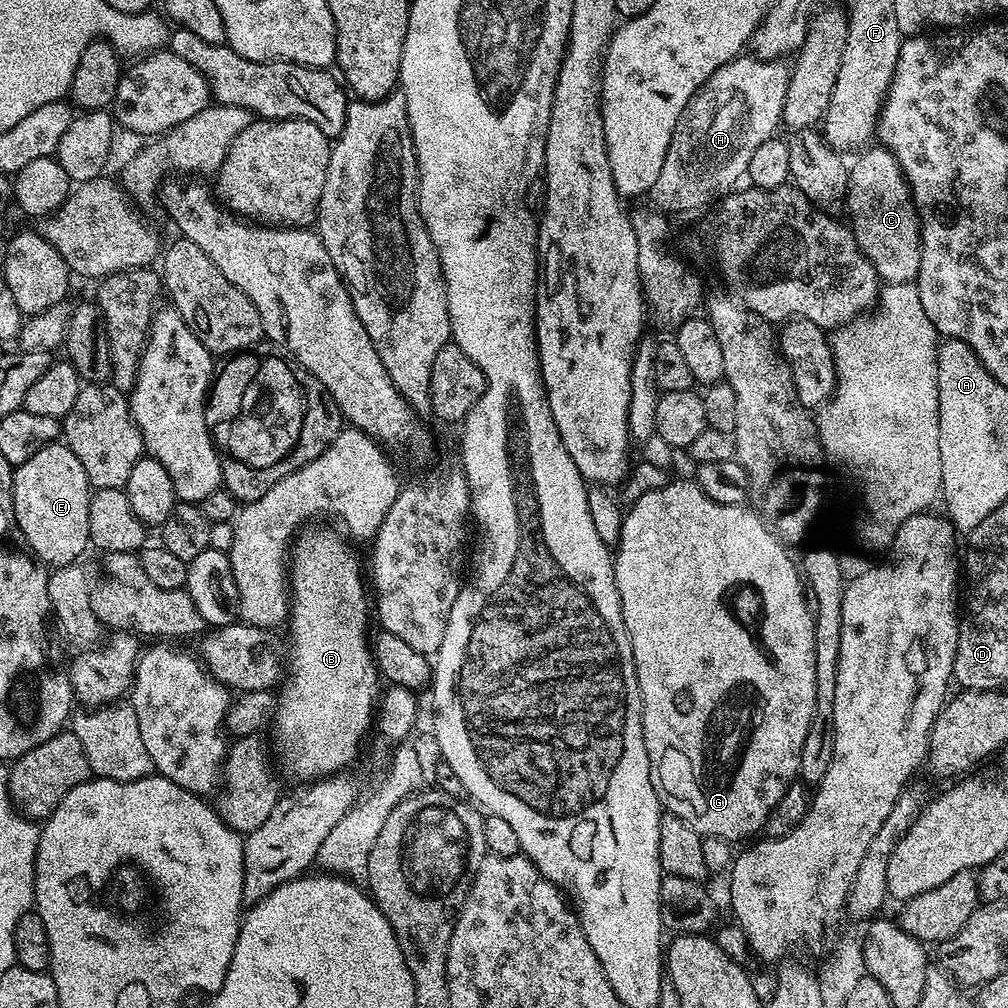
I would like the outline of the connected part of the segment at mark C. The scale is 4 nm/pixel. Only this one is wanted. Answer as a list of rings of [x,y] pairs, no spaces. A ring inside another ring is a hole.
[[[868,146],[859,153],[856,161],[851,161],[848,169],[849,186],[846,197],[848,216],[852,233],[856,235],[856,244],[864,257],[874,266],[874,270],[884,284],[913,283],[920,269],[922,254],[920,253],[920,217],[916,215],[916,203],[912,200],[912,190],[904,171],[894,154],[883,146]]]

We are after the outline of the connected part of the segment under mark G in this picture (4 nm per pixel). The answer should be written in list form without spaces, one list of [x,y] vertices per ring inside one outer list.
[[[695,479],[672,480],[661,488],[652,488],[636,500],[636,505],[624,513],[620,543],[614,552],[616,585],[622,606],[622,618],[630,638],[634,666],[638,674],[642,726],[646,754],[650,758],[650,778],[661,805],[671,815],[682,818],[701,837],[717,836],[729,842],[747,841],[763,829],[770,810],[778,806],[782,794],[797,783],[802,758],[802,742],[810,730],[814,714],[814,619],[813,609],[806,599],[806,584],[801,569],[792,561],[789,549],[768,527],[768,521],[751,506],[723,504],[708,498]]]

